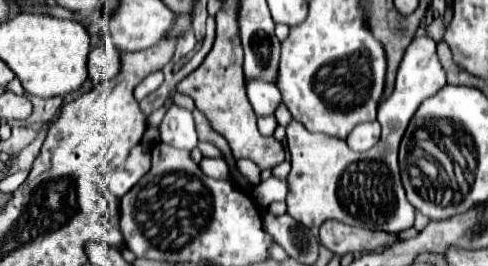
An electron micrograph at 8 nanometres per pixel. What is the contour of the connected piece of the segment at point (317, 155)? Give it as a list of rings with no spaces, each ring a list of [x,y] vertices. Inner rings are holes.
[[[425,36],[416,37],[411,46],[405,50],[405,56],[399,64],[399,72],[397,72],[397,82],[395,82],[395,90],[391,94],[389,100],[381,102],[377,111],[377,121],[380,123],[382,131],[379,142],[367,150],[367,152],[353,152],[345,140],[337,140],[325,134],[311,134],[309,130],[305,130],[305,126],[301,126],[299,122],[291,122],[287,126],[287,146],[291,152],[291,172],[287,176],[287,212],[301,222],[307,228],[319,228],[327,218],[335,218],[343,224],[349,226],[375,226],[375,222],[379,222],[379,226],[399,226],[401,230],[407,230],[413,226],[415,220],[415,210],[413,206],[409,206],[409,200],[405,198],[405,190],[401,186],[401,178],[399,178],[399,166],[397,166],[397,148],[401,142],[401,136],[411,120],[411,116],[415,114],[415,110],[419,108],[419,104],[433,96],[437,90],[441,90],[441,86],[445,86],[445,72],[441,68],[441,62],[437,58],[437,50],[435,50],[435,40],[425,38]]]

